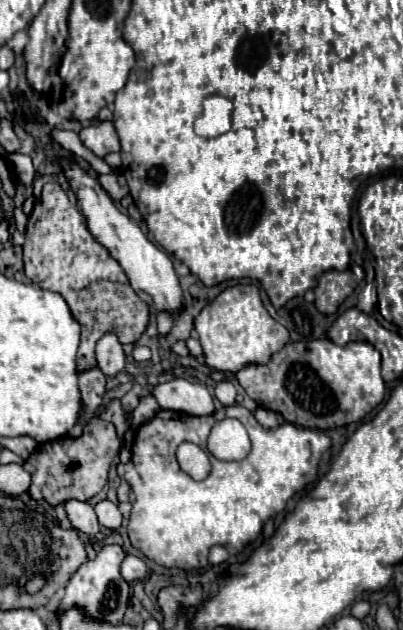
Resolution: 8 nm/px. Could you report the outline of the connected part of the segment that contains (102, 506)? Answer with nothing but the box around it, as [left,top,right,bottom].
[94,500,122,530]

